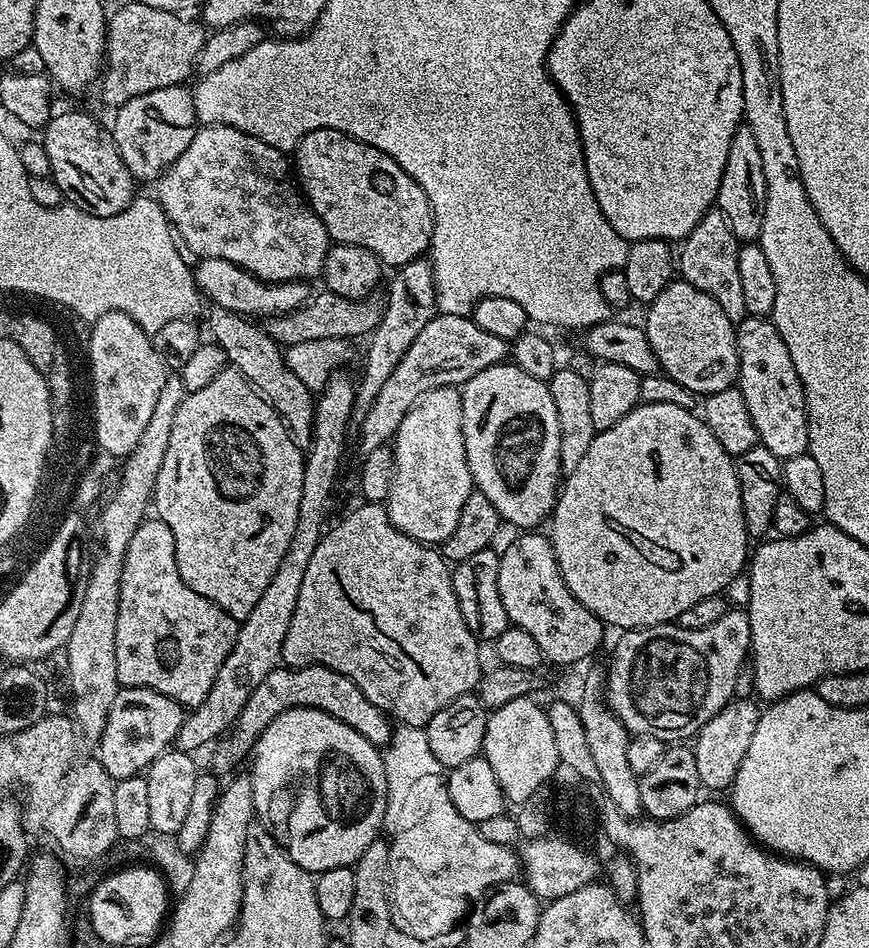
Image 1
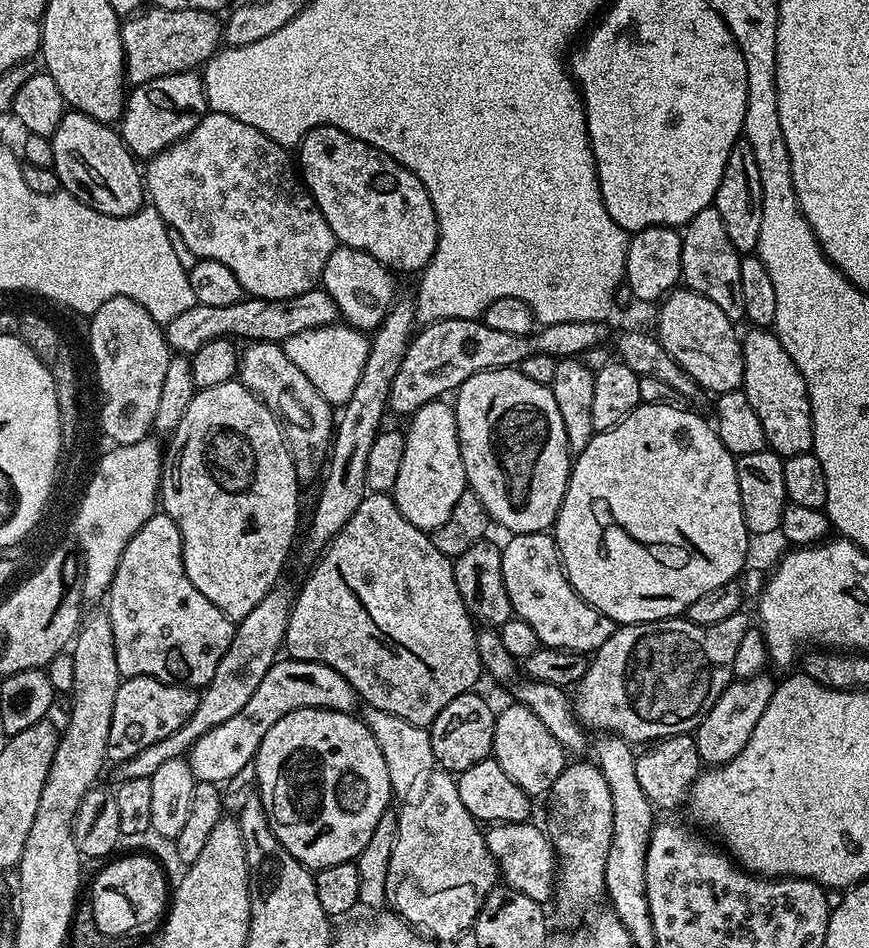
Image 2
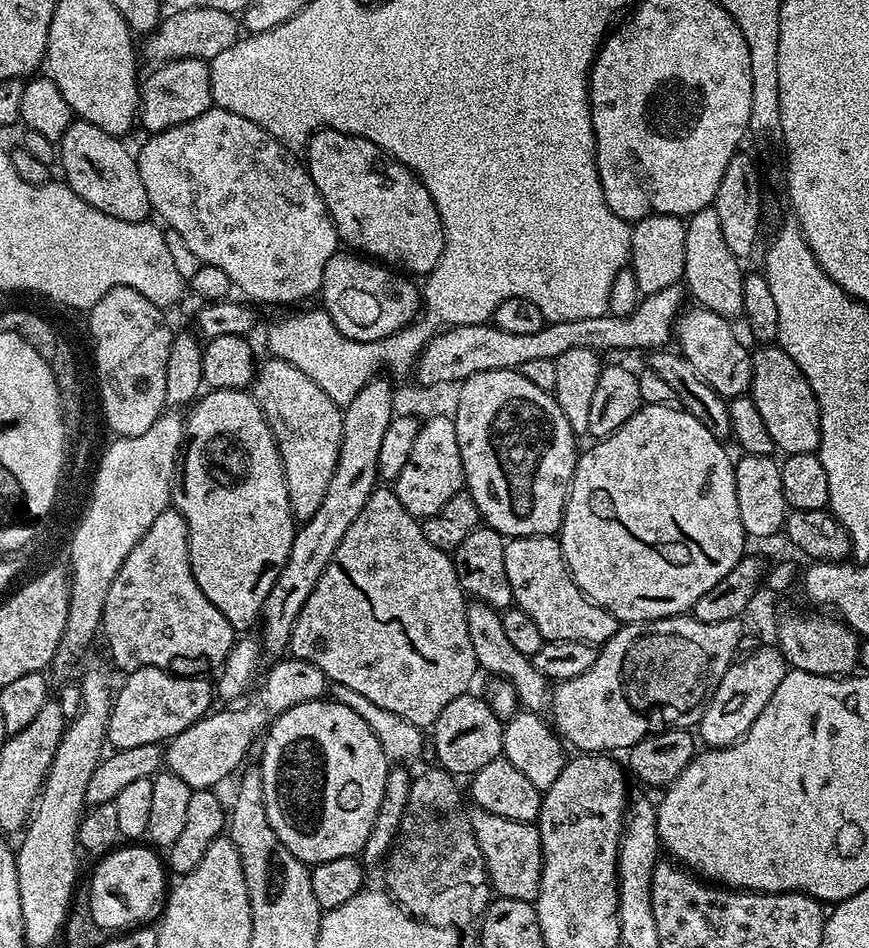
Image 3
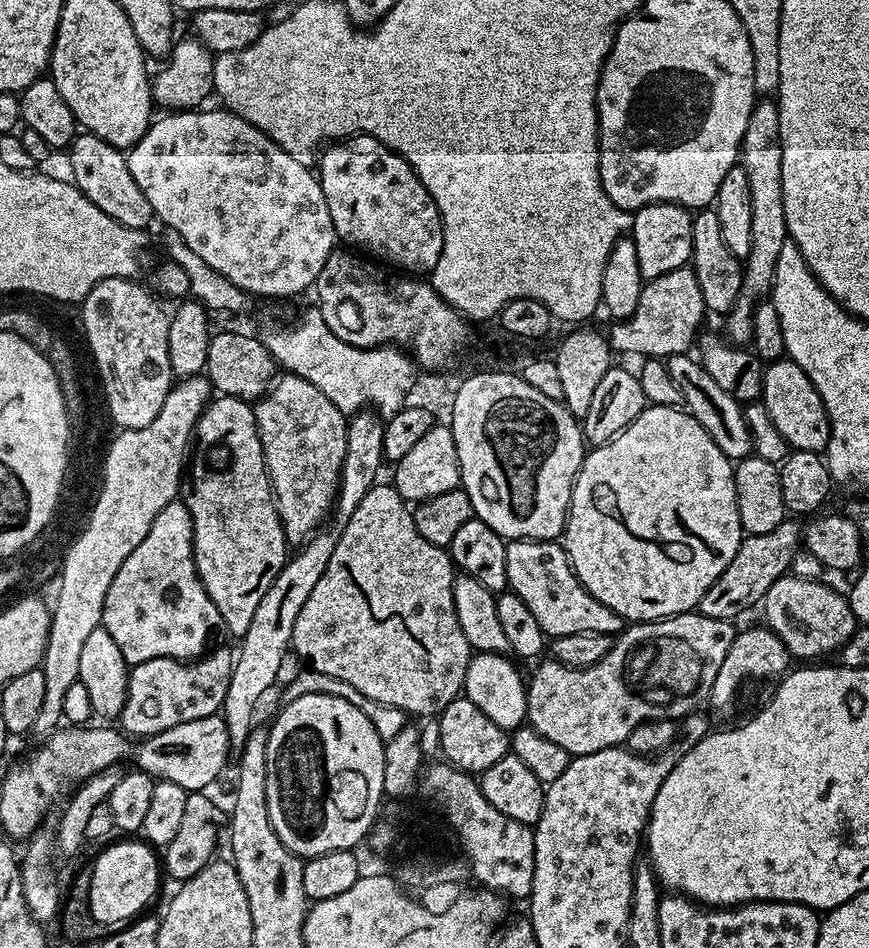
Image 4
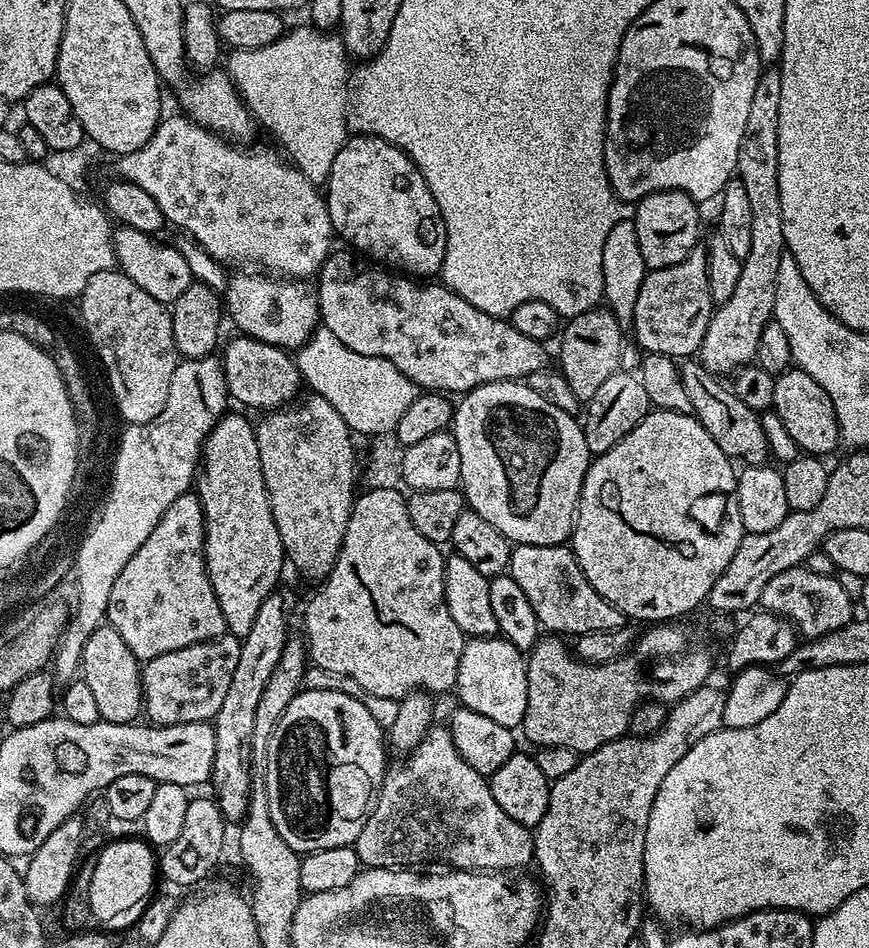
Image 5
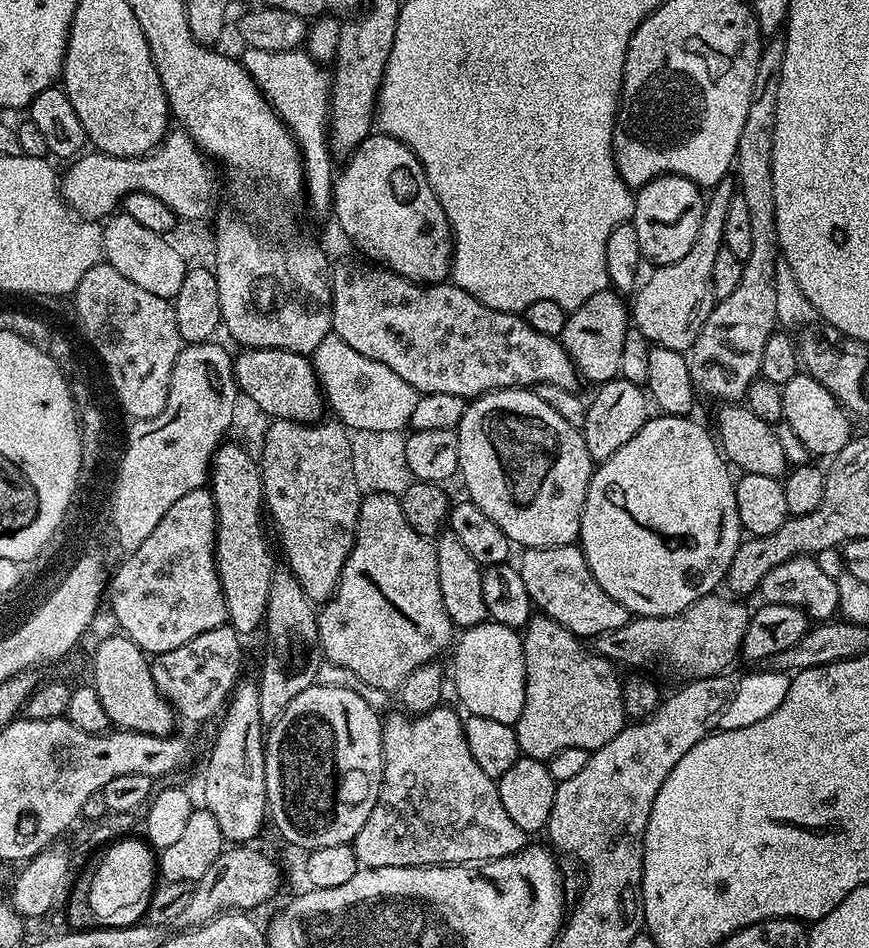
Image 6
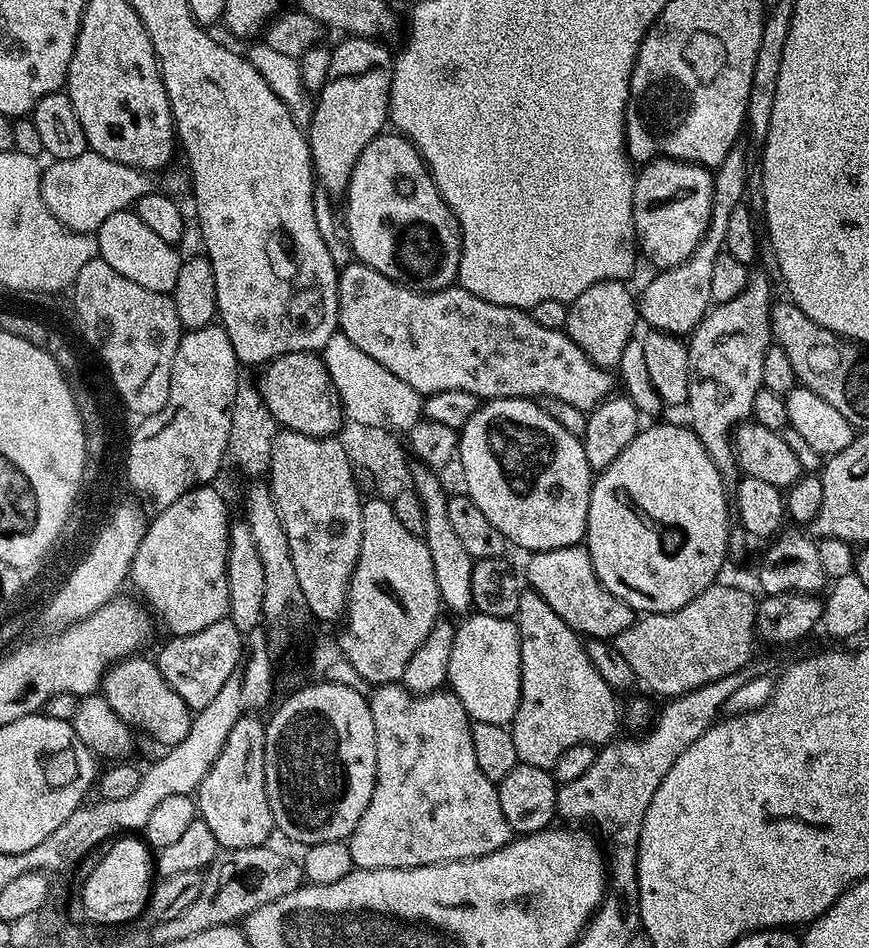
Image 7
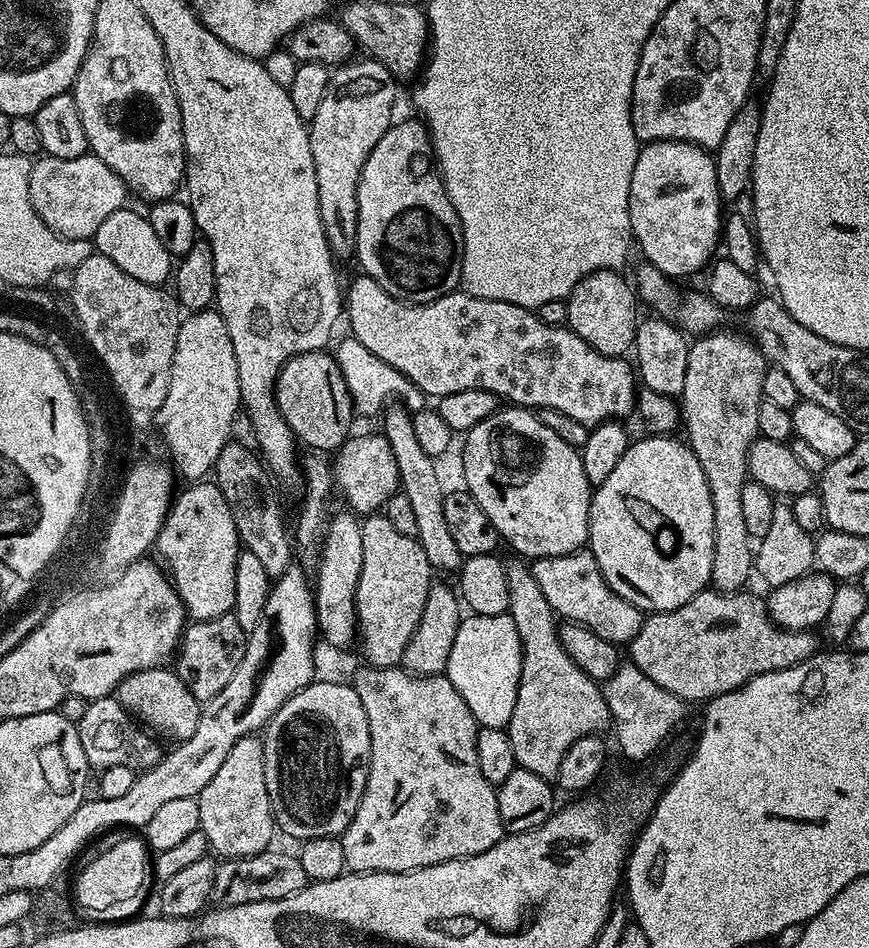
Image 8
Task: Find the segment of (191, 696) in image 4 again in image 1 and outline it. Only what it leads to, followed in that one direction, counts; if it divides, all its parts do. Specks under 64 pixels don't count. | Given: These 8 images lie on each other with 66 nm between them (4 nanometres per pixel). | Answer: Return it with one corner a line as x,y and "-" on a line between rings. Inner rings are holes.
121,687
120,693
114,698
114,706
110,706
110,718
106,718
106,730
100,735
98,741
98,759
102,767
117,781
122,778
141,775
152,765
152,760
158,758
163,752
173,747
178,730
182,726
186,709
153,688
126,688

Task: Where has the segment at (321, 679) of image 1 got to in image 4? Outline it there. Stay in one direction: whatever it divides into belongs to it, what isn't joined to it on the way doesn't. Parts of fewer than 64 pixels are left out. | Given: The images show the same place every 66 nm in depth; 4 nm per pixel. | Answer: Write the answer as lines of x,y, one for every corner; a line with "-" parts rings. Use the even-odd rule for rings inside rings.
220,714
170,726
170,730
143,737
137,744
140,745
133,750
132,760
139,771
149,772
156,780
174,782
187,792
211,789
211,784
223,774
230,753
226,722

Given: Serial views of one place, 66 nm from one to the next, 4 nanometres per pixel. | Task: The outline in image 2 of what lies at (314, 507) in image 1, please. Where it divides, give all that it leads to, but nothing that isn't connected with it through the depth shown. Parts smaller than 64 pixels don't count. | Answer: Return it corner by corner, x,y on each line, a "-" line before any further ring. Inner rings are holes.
277,586
269,590
266,598
262,598
262,602
258,602
258,606
254,606
254,610
246,614
246,618
238,621
230,646
226,654
222,654
222,662
218,662
218,670
214,670
214,678
210,678
206,690
199,693
200,701
194,714
190,714
188,721
174,734
170,734
170,738
162,738
162,742
154,742
154,746
148,746
146,750
134,754
134,758
119,761
115,765
117,781
150,777
154,774
154,770
158,770
158,766
171,760
181,759
188,749
194,746
194,742
202,738
202,734
214,730
214,726
222,726
226,718
234,718
234,714
238,714
238,710
242,710
246,702
250,702
254,690
258,690
262,678
266,678
266,670
270,670
270,666
276,663
278,659
276,651
284,648
284,635
292,613
293,599
293,589

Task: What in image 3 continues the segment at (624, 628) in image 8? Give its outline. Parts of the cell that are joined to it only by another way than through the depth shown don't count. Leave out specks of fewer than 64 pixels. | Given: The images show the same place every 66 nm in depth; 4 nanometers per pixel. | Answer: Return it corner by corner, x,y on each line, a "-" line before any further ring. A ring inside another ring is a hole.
517,536
509,539
504,545
506,550
506,578
510,578
512,603
517,608
526,610
527,616
542,634
545,642
586,642
602,646
622,627
621,621
614,614
610,614
602,606
598,606
574,582
568,569
568,563
560,549
560,541
556,536

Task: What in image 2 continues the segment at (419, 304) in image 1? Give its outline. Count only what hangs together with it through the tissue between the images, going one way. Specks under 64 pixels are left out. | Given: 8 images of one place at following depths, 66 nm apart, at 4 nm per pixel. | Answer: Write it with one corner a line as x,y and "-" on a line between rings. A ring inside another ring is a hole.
400,298
388,309
379,328
371,333
366,366
362,366
362,374
358,374
358,386
354,386
354,394
350,394
350,398
339,409
338,419
334,424
330,455
327,457
326,467
322,472
324,485
320,488
316,506
312,510
312,522
308,526
308,537
304,540
304,548
308,552
323,553
324,549
342,530
342,526
346,526
346,522
350,522
350,518
354,518
354,510
358,510
358,506
368,492
366,462
370,455
370,446
374,446
374,438
382,430
383,424
380,423
383,422
384,415
389,415
390,386
394,386
394,374
398,374
398,366
402,366
402,358
406,354
408,343
411,342
417,328
417,305
411,299
408,301

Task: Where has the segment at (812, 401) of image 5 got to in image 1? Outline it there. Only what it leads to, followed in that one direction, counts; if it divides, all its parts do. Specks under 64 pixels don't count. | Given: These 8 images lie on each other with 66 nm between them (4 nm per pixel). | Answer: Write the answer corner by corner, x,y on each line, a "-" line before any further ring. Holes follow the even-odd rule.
747,315
736,324
736,345
740,359
738,387
742,398
746,398
750,418
754,418
759,447
770,450
781,462
798,458
808,450
808,411
804,387
782,334
778,334
771,319

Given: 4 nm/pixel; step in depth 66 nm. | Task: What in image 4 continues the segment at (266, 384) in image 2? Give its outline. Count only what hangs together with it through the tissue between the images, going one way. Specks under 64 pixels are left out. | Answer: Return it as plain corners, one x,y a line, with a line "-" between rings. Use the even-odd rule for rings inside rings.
284,374
272,387
255,401
256,425
260,441
264,447
264,461
272,492
276,496
276,509
282,522
284,536
289,545
302,546
329,519
336,502
336,492
340,488
342,464
346,462
346,434
349,417
318,386
301,376

